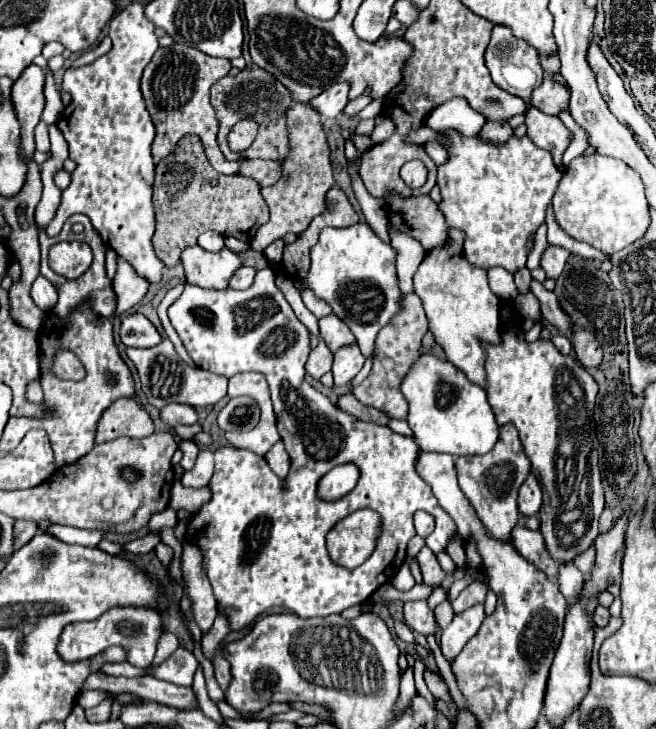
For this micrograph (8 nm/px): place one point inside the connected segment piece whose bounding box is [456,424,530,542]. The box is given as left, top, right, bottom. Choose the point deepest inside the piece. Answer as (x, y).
(491, 482)

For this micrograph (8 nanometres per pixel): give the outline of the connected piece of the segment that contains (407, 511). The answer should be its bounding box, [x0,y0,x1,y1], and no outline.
[168,268,456,630]

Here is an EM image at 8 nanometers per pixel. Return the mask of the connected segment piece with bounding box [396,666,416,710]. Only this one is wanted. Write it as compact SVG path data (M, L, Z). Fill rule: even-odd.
M408 666L402 674L402 684L400 684L400 700L396 702L396 710L402 710L410 698L416 694L416 686L414 686L414 666Z

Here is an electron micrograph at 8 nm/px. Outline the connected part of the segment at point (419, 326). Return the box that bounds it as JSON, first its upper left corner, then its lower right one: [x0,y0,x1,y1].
[352,294,428,420]

